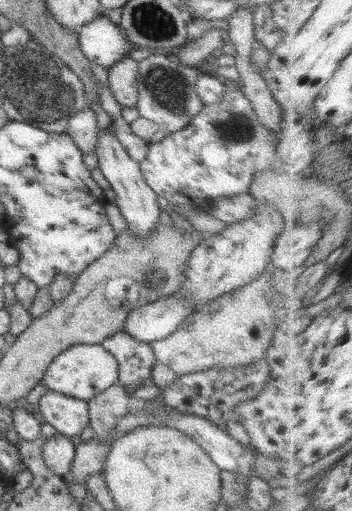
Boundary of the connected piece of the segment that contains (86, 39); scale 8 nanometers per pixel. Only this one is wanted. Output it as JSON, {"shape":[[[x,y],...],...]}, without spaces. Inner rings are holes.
{"shape":[[[96,17],[91,23],[75,29],[82,53],[108,71],[117,61],[126,57],[125,53],[134,48],[126,40],[119,25],[104,17]]]}

